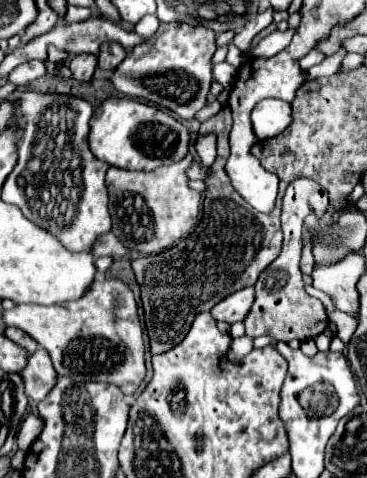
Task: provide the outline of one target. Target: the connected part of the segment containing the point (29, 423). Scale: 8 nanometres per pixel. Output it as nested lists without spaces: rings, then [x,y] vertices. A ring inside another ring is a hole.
[[[32,413],[27,414],[21,423],[16,442],[18,448],[28,451],[33,442],[38,438],[44,427],[42,419]]]

